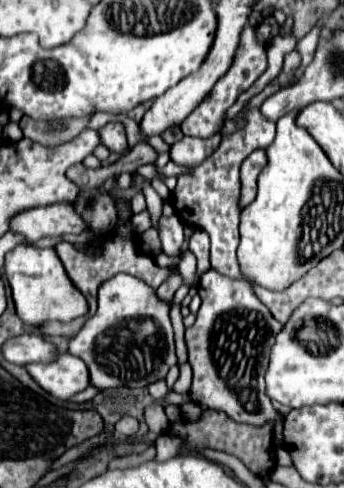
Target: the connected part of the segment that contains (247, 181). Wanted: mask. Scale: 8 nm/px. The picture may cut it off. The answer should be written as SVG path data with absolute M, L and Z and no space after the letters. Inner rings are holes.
M256 149L252 151L246 161L242 161L242 169L240 169L240 181L242 181L242 197L240 197L240 205L246 207L250 201L254 201L256 197L256 179L260 175L260 171L266 165L266 151L264 149Z

